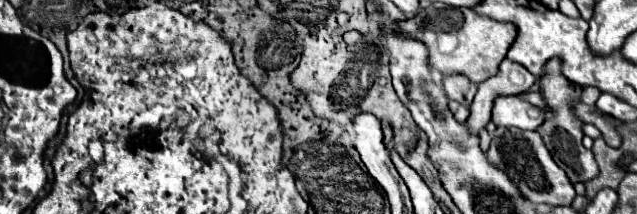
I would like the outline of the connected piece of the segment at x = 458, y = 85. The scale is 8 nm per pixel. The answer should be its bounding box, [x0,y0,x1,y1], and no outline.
[444,76,476,104]

